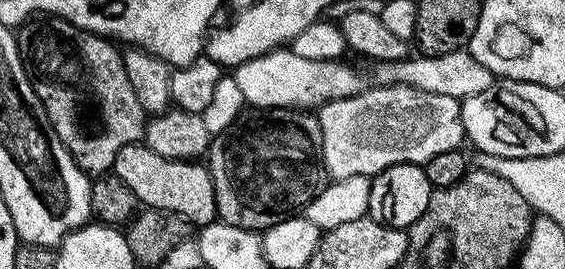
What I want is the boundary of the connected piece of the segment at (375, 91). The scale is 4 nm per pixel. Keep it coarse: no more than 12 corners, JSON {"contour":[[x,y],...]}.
{"contour":[[404,84],[345,98],[321,159],[426,164],[465,140],[460,101]]}

